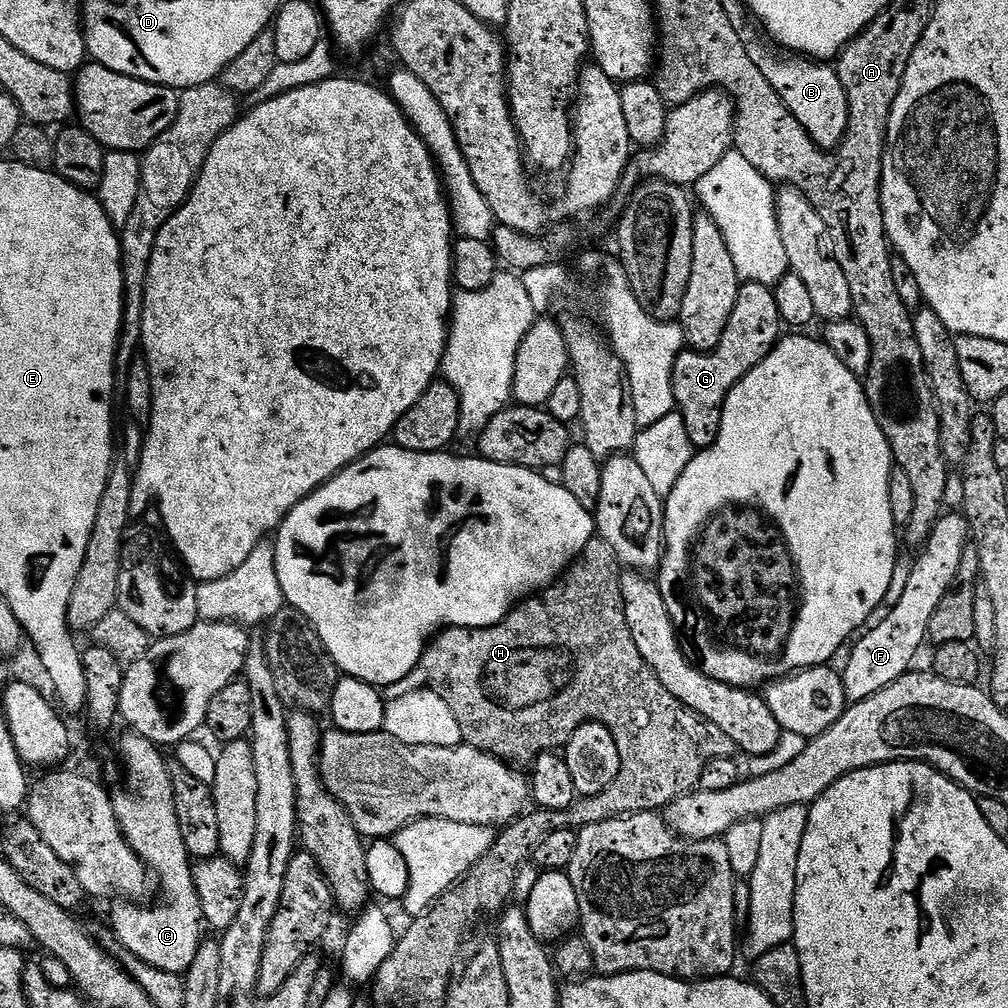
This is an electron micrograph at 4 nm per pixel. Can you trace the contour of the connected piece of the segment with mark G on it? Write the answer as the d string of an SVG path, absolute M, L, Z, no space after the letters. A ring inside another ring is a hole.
M744 282L740 285L734 314L730 314L730 322L726 322L726 334L722 334L722 342L718 342L716 349L713 352L685 350L680 353L680 357L674 362L674 374L672 375L674 398L676 399L676 411L686 422L686 434L690 434L693 449L708 448L718 438L718 430L722 426L724 403L730 390L734 390L734 386L738 386L738 382L742 382L742 378L746 378L746 374L750 374L750 370L754 370L754 366L758 366L758 362L767 358L772 349L780 343L782 339L780 328L782 329L782 321L775 291L767 284Z

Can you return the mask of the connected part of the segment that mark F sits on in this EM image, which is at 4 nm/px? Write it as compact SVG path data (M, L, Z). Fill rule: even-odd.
M944 513L932 528L922 554L913 561L908 583L898 606L889 609L886 616L870 632L865 631L856 641L845 668L842 668L844 692L856 703L881 692L898 677L909 671L922 644L927 641L930 619L952 587L955 587L962 554L970 542L971 528L963 513Z

